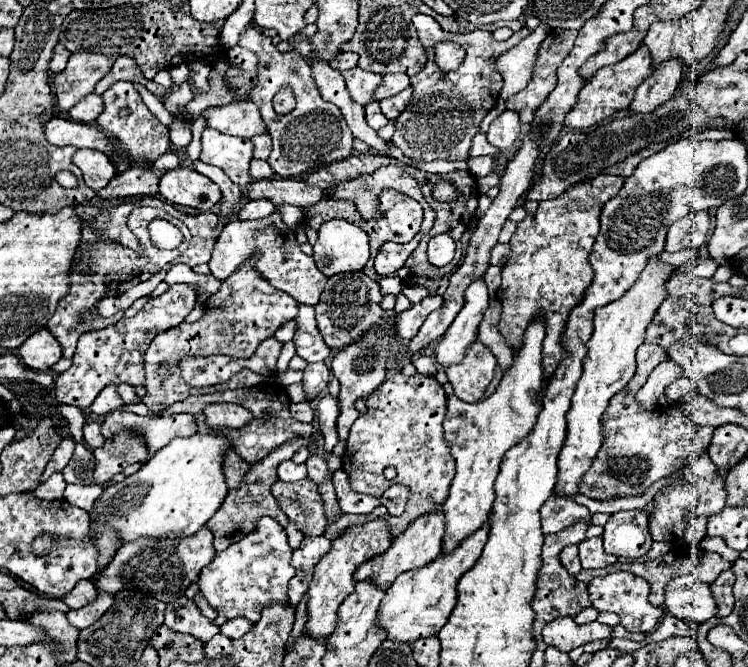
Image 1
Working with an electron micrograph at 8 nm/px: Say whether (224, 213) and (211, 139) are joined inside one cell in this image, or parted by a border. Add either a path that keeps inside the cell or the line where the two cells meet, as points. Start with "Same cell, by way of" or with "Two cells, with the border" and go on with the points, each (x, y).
Two cells, with the border (199, 159), (203, 163), (221, 168), (230, 177), (230, 180), (238, 184), (238, 186), (241, 189), (243, 189), (245, 193)

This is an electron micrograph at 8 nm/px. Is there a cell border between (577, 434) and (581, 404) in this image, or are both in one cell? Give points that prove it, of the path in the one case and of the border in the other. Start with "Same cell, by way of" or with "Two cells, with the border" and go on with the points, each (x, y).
Same cell, by way of (580, 419)

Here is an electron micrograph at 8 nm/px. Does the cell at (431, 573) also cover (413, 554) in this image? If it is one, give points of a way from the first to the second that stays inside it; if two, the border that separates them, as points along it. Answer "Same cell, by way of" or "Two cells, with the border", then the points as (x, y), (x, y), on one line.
Two cells, with the border (385, 589), (388, 589), (402, 572), (421, 568), (433, 562), (434, 558), (443, 551)

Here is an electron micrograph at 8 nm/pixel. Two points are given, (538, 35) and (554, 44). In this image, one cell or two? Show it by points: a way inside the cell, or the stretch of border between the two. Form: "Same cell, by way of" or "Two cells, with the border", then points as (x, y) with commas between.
Two cells, with the border (506, 101), (508, 101), (510, 96), (520, 92), (520, 90), (523, 90), (528, 85), (533, 74), (533, 67), (540, 44), (546, 39), (549, 31)

